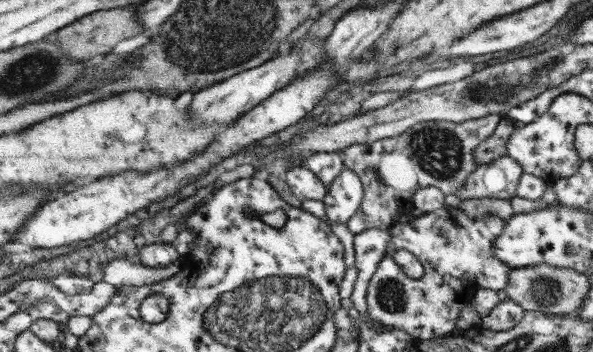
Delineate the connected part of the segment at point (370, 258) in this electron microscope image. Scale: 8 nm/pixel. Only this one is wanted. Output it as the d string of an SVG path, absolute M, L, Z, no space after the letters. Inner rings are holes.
M373 228L366 230L362 234L355 235L354 240L358 279L350 298L354 302L354 311L360 312L362 318L373 328L384 328L384 324L371 320L366 294L369 283L375 276L379 263L385 256L389 238L391 238L390 230Z

